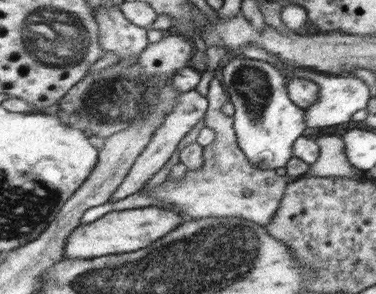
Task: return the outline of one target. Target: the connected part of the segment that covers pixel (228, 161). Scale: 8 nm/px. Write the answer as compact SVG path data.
M213 77L208 82L206 94L208 112L204 116L204 125L217 130L217 139L205 147L202 168L191 170L180 181L168 179L148 190L144 186L140 192L152 199L170 203L179 207L189 218L230 218L236 216L252 222L267 225L282 206L285 184L289 183L286 175L279 176L276 169L258 168L241 149L237 133L231 130L233 120L222 112L224 104L231 102L225 85Z

